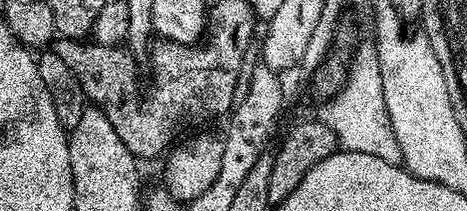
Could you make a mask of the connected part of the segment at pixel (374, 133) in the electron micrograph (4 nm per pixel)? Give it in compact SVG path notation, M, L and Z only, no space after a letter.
M374 46L361 47L354 52L342 89L324 102L327 104L323 107L321 121L333 129L335 142L344 152L365 153L386 163L402 164L401 149L397 145L397 137L393 137L389 113L385 109L377 53Z

